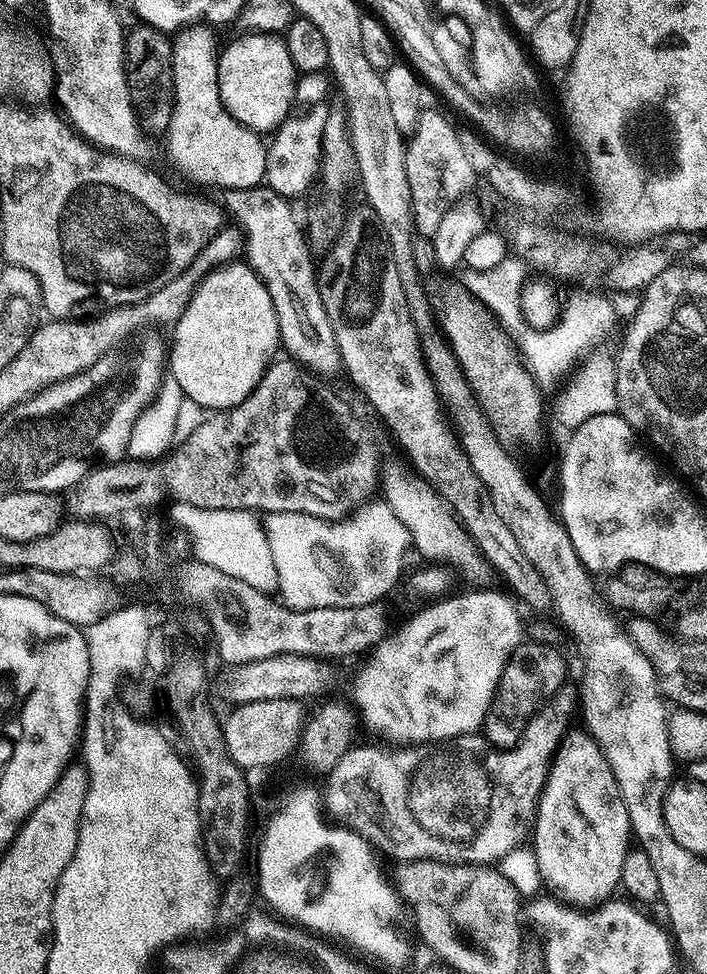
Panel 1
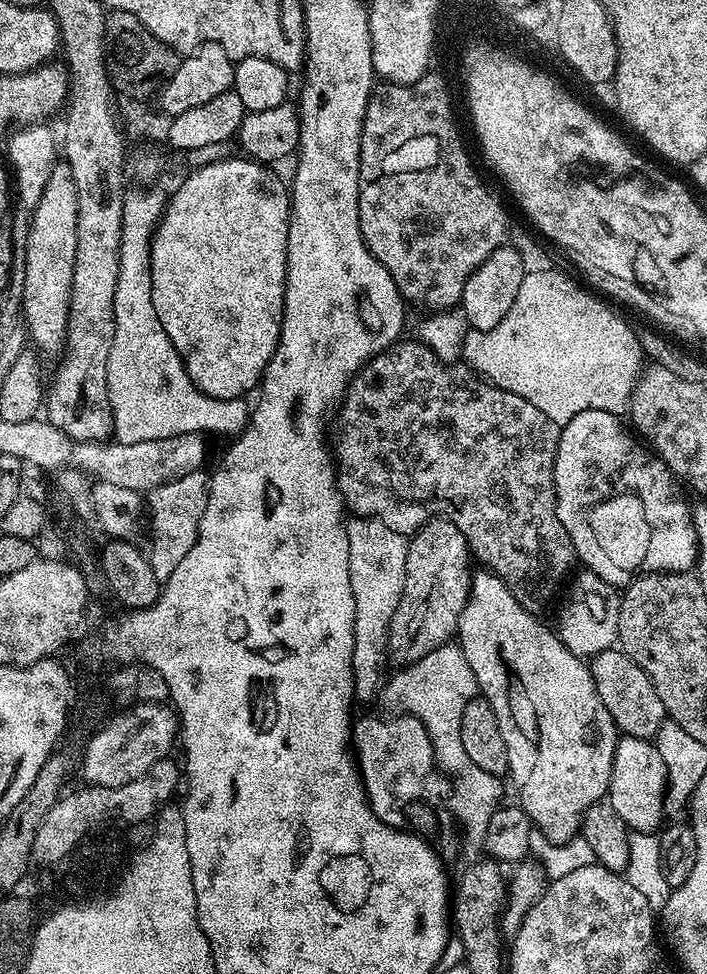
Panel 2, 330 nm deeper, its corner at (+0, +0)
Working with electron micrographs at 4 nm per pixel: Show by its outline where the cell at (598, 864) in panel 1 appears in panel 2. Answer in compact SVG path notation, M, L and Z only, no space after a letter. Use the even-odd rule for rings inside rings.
M480 570L471 577L471 588L468 590L468 601L465 609L460 615L460 625L458 629L458 647L463 652L466 661L470 664L470 669L477 678L479 695L483 696L492 707L494 718L498 722L498 730L502 730L502 742L506 742L508 747L508 776L516 783L516 792L520 795L518 804L524 809L532 821L535 831L541 832L548 840L553 840L556 844L566 844L573 836L581 831L584 823L584 812L590 810L600 800L608 795L610 778L612 777L612 767L614 766L614 750L618 733L616 724L610 718L610 710L602 706L602 698L598 698L598 690L592 681L591 667L581 657L574 655L570 649L560 641L559 635L552 632L533 613L527 612L517 600L512 599L510 590L505 586L504 580L498 578L493 572Z

